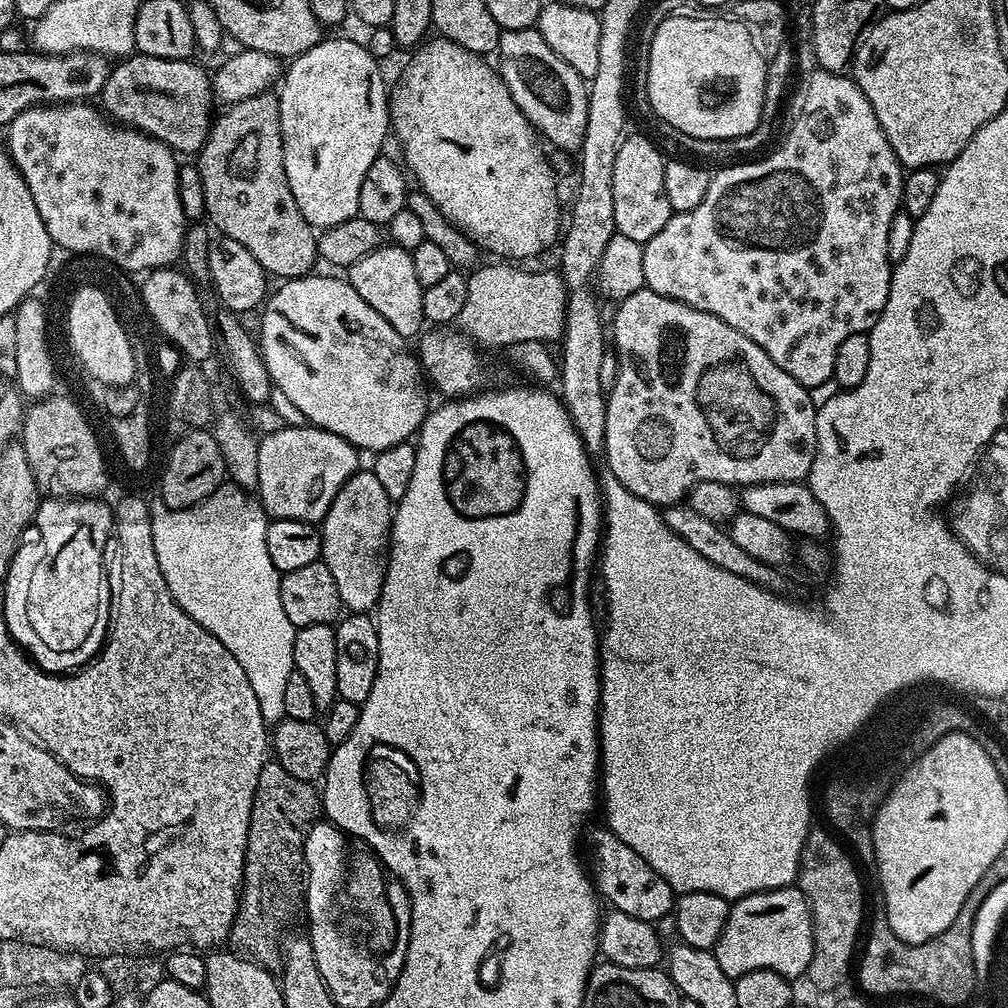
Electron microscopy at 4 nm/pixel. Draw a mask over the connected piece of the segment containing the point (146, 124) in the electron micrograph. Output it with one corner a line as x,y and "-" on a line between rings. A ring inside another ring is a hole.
139,54
121,59
106,78
106,86
98,97
99,107
115,123
136,128
139,132
144,132
168,145
177,154
199,153
208,141
208,133
211,132
214,123
214,112
212,116
214,97
209,73
207,71
204,73
198,65
192,63
191,59
171,60
170,58
154,58

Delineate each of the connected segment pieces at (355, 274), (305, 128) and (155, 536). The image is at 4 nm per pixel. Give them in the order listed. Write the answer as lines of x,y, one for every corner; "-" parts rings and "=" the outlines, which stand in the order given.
391,242
385,243
347,268
346,279
358,294
362,294
362,302
366,302
366,306
374,306
374,310
378,310
378,314
382,314
382,318
386,318
386,322
390,322
400,336
416,338
421,335
426,324
422,314
422,294
425,289
414,275
414,262
409,249
399,248
=
325,38
319,44
315,44
310,50
306,50
301,56
295,57
287,65
282,76
282,83
278,88
280,97
280,125
282,126
282,154
286,166
286,178
290,182
290,191
294,194
294,202
298,202
298,210
302,210
302,218
310,222
310,226
317,230
323,230
330,226
338,226
338,222
346,222
354,218
360,211
358,206
358,190
362,190
362,178
366,178
366,170
370,170
370,162
374,162
382,155
380,148
384,139
390,136
390,121
388,118
388,101
390,99
389,85
384,85
384,76
376,65
376,60
360,44
352,40
331,40
=
228,482
200,504
191,508
152,508
152,541
165,582
180,609
197,620
206,631
224,643
228,653
242,666
260,704
265,721
276,722
284,716
286,682
294,671
292,651
296,627
286,618
280,597
282,573
270,562
266,550
266,530
270,517
251,491

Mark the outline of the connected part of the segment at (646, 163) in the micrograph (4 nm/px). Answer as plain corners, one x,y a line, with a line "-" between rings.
625,135
618,146
618,158
614,158
614,222
617,233
632,238
642,245
674,215
666,198
664,165
666,156
656,149
652,140
644,136

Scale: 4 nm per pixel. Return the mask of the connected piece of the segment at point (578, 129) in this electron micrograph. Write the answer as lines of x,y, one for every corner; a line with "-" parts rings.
535,28
501,31
498,71
518,110
553,149
575,153
586,134
588,84
542,38

